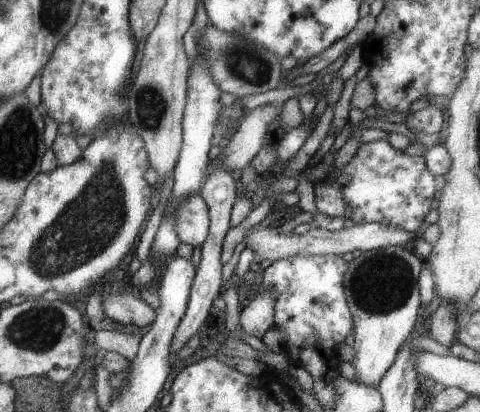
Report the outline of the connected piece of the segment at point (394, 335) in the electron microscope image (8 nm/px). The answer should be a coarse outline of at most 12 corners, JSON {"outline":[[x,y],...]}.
{"outline":[[356,253],[343,274],[354,382],[376,387],[409,338],[423,259]]}

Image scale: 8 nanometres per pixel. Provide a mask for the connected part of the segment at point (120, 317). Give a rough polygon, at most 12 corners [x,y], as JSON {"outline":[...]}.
{"outline":[[133,292],[105,296],[105,316],[147,328],[155,312]]}

